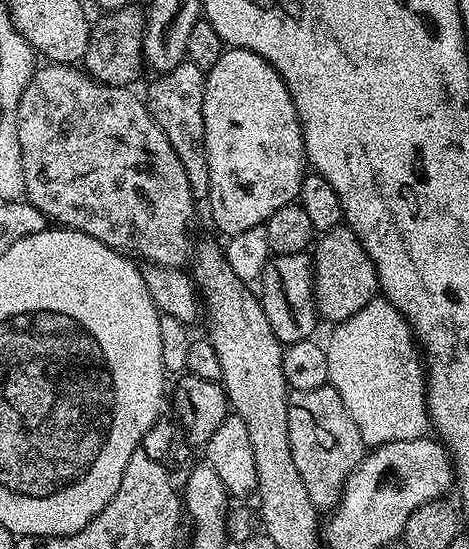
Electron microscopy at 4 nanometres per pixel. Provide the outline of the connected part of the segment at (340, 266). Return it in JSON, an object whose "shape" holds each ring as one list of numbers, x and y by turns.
{"shape":[[348,225,324,232,311,251,313,257,313,292,317,313,329,325,346,323,363,305,378,298,377,270,359,237]]}

